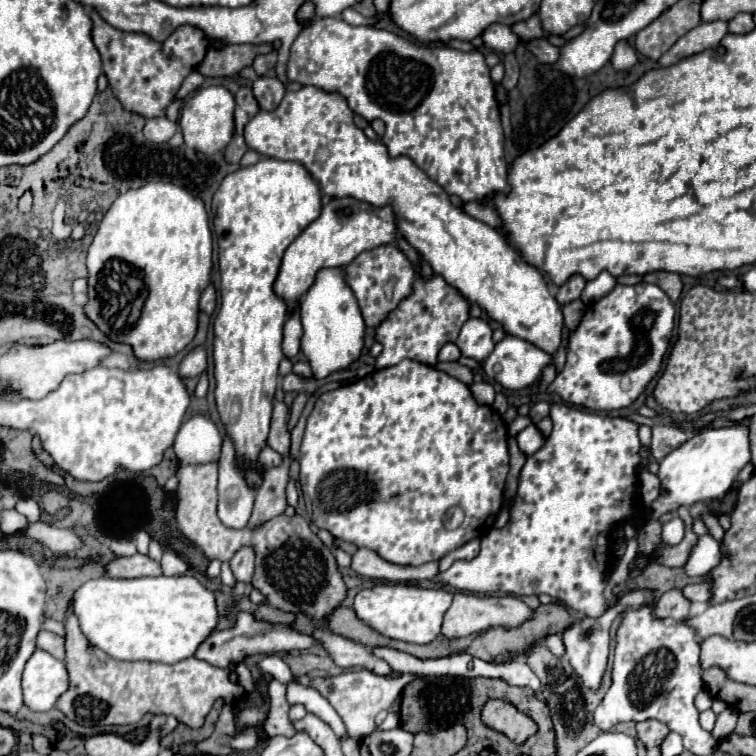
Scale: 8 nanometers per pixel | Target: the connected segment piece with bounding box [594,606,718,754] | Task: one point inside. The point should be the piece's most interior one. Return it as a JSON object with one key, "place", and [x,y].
{"place":[656,674]}

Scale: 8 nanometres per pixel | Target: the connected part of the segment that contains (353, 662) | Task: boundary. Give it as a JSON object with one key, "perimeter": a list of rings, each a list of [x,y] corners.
{"perimeter":[[[316,630],[314,636],[328,650],[332,660],[342,668],[360,666],[360,668],[366,668],[366,670],[378,674],[378,676],[390,676],[392,674],[392,668],[388,666],[388,662],[376,658],[364,644],[356,644],[356,640],[336,636],[336,634],[330,634],[324,630]]]}

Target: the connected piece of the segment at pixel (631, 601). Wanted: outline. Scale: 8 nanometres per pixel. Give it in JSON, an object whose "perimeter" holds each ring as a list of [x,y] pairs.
{"perimeter":[[[642,590],[628,592],[628,594],[620,596],[620,600],[610,610],[606,610],[600,618],[584,618],[582,622],[576,620],[576,624],[572,624],[572,628],[568,628],[568,632],[562,632],[562,640],[564,640],[564,646],[566,646],[566,656],[570,658],[570,664],[578,672],[578,676],[582,678],[584,686],[588,686],[588,688],[598,688],[600,686],[602,674],[606,670],[606,658],[609,656],[610,624],[614,622],[614,618],[620,612],[624,612],[624,608],[638,608],[640,604],[644,604],[650,598],[652,598],[652,592],[642,592]]]}

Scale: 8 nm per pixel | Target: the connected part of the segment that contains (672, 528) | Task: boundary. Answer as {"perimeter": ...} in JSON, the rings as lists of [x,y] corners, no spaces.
{"perimeter":[[[674,516],[670,522],[662,526],[662,542],[664,544],[678,544],[684,538],[684,522]]]}

